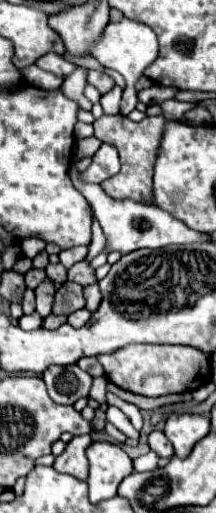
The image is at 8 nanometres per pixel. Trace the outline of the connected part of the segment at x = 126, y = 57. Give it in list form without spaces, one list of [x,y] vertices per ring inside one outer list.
[[[121,18],[119,22],[109,22],[107,24],[107,28],[101,34],[101,38],[89,48],[89,54],[93,58],[97,58],[103,66],[117,70],[125,78],[127,86],[123,90],[121,114],[127,116],[135,108],[135,82],[139,80],[139,76],[143,76],[143,70],[157,58],[157,38],[155,38],[155,32],[151,32],[151,28],[147,24],[133,22],[129,18]]]

